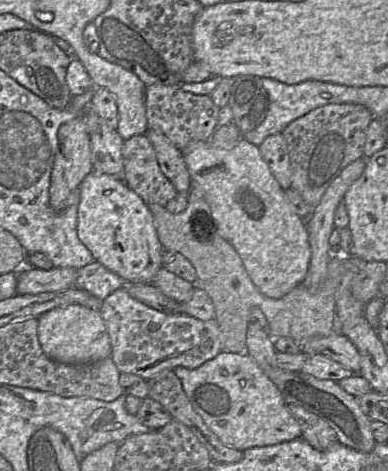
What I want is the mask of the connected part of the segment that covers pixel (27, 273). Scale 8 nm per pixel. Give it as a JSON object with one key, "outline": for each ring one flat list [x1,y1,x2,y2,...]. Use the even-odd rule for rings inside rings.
{"outline":[[25,262,24,267,17,271,16,291,20,295,61,291,74,286,76,278,77,270,74,268,53,267,44,270]]}

